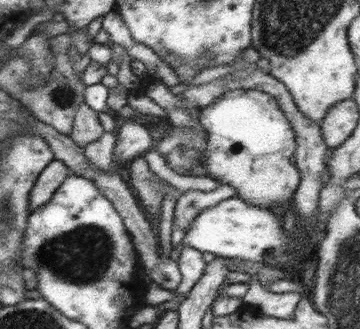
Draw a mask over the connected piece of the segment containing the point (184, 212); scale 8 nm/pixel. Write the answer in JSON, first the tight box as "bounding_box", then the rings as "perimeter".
{"bounding_box":[174,184,238,232],"perimeter":[[[220,184],[214,191],[188,190],[179,195],[174,211],[174,223],[177,224],[183,232],[192,224],[192,220],[202,212],[202,210],[216,205],[223,199],[238,197],[236,189],[229,185]]]}

